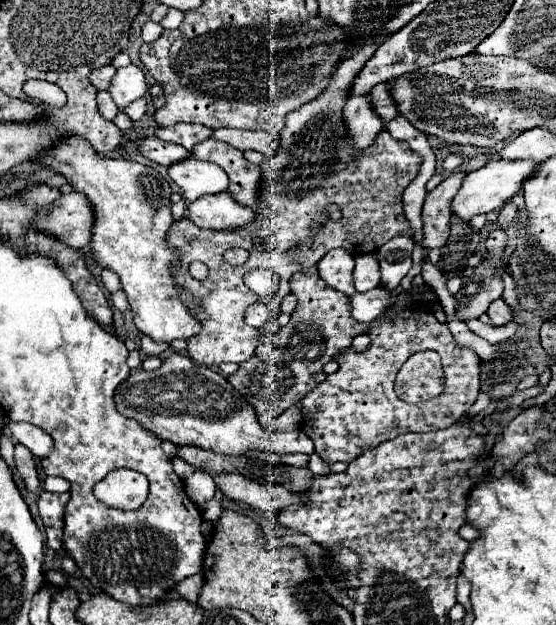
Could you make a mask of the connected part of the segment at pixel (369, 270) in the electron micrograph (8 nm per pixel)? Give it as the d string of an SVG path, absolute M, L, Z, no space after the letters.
M372 254L356 256L354 266L354 288L358 292L368 292L380 284L380 268L378 260Z

